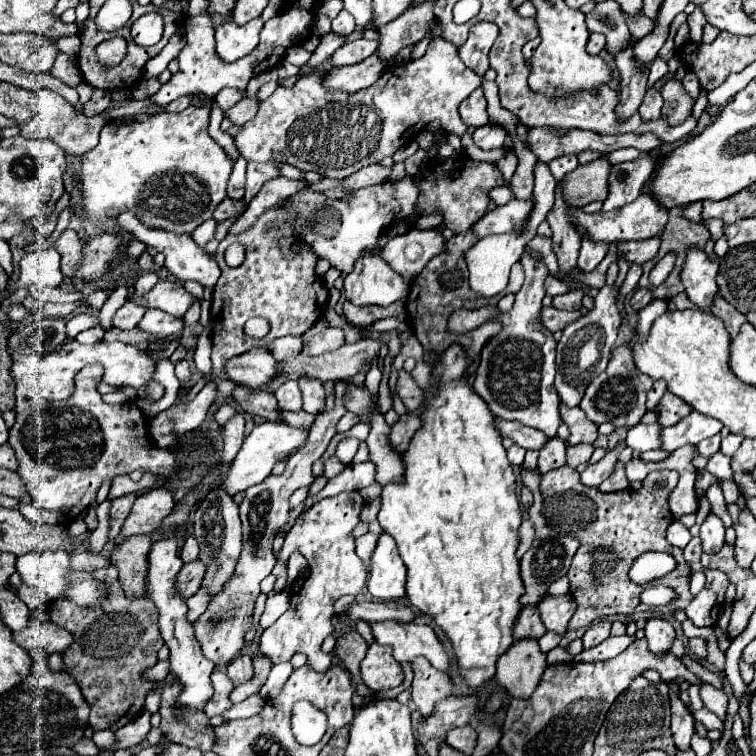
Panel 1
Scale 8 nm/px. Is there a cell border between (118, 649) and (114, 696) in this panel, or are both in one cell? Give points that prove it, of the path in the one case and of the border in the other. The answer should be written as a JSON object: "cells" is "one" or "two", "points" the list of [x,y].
{"cells":"one","points":[[112,673]]}

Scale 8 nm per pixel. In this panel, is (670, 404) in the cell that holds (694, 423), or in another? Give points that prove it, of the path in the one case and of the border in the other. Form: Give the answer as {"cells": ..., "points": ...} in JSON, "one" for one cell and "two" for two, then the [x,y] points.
{"cells":"two","points":[[663,427],[674,426],[675,424],[677,424],[677,422],[680,422],[683,418],[685,418],[686,415],[689,415],[692,412],[692,409]]}

